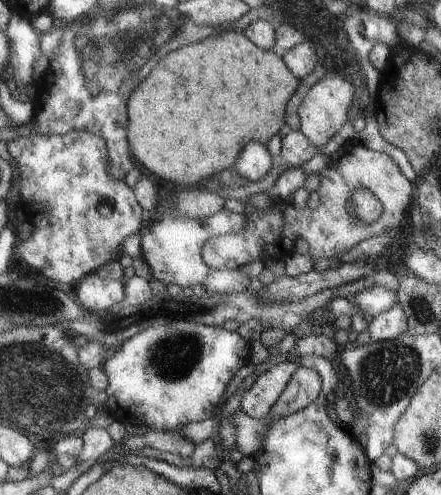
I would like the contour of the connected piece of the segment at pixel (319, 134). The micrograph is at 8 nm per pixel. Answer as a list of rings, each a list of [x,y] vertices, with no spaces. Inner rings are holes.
[[[331,68],[317,82],[305,87],[302,100],[297,106],[297,131],[315,147],[322,146],[334,136],[348,120],[348,106],[352,96],[353,86],[342,76],[338,76]]]

